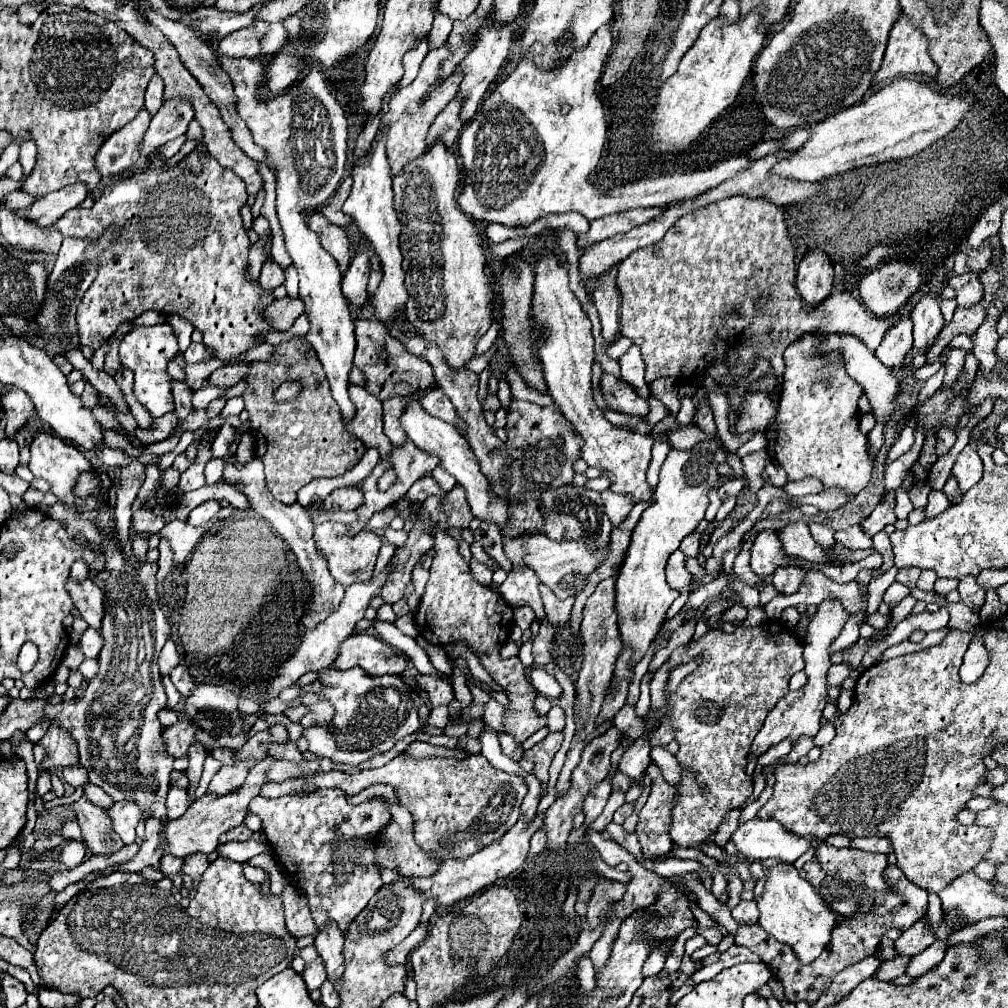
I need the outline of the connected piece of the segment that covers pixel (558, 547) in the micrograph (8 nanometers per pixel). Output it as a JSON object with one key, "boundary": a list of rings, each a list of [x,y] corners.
{"boundary":[[[545,535],[519,537],[519,539],[513,539],[513,541],[505,543],[505,555],[509,557],[509,561],[515,563],[515,565],[531,567],[537,573],[537,577],[541,579],[541,583],[545,583],[557,595],[559,595],[557,583],[559,583],[559,579],[563,575],[567,575],[567,573],[583,573],[583,575],[593,573],[609,557],[609,549],[611,549],[611,543],[605,545],[603,549],[589,549],[583,539],[553,541],[553,539],[545,537]]]}

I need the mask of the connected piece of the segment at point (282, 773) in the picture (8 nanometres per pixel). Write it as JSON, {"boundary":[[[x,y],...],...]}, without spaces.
{"boundary":[[[283,759],[281,763],[277,761],[275,767],[271,767],[271,769],[267,771],[267,779],[275,781],[275,783],[281,783],[281,781],[285,781],[285,779],[289,779],[289,777],[315,775],[317,769],[319,769],[319,763],[317,763],[317,761],[309,761],[307,765],[295,765],[295,763]]]}

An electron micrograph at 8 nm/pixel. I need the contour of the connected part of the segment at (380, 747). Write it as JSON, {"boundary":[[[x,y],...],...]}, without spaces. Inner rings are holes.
{"boundary":[[[353,667],[349,671],[323,669],[319,679],[325,683],[323,695],[335,705],[333,731],[327,731],[327,725],[313,725],[303,731],[309,741],[309,751],[319,757],[327,757],[333,761],[343,761],[347,765],[359,765],[373,755],[381,755],[389,751],[397,741],[405,735],[415,733],[421,727],[419,707],[423,705],[421,691],[411,687],[399,675],[367,675],[361,667]]]}

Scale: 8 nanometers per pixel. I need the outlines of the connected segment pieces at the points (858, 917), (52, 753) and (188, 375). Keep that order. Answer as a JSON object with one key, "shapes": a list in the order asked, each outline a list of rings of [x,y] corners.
{"shapes":[[[[889,865],[889,869],[885,869],[885,877],[889,877],[889,885],[893,885],[893,893],[869,893],[869,889],[861,889],[861,885],[849,885],[849,881],[841,881],[841,877],[833,877],[833,875],[825,877],[821,889],[827,889],[827,885],[839,883],[845,889],[855,891],[861,899],[871,897],[873,905],[867,911],[863,911],[865,905],[859,903],[857,911],[853,915],[837,913],[837,929],[833,929],[833,939],[823,949],[823,953],[809,965],[799,963],[797,955],[789,949],[789,945],[779,943],[773,935],[765,933],[757,923],[739,925],[737,935],[735,935],[735,943],[749,947],[751,951],[755,951],[761,957],[761,961],[765,965],[769,965],[773,977],[783,983],[785,997],[791,1003],[807,1001],[809,1005],[813,1005],[831,987],[837,973],[841,973],[849,965],[855,965],[855,963],[859,963],[859,961],[863,961],[863,959],[877,953],[877,945],[879,945],[881,937],[887,933],[887,929],[899,927],[899,925],[905,925],[905,929],[907,929],[913,921],[917,921],[925,913],[925,909],[927,909],[927,891],[925,889],[913,885],[905,877],[905,873],[901,873],[901,869],[897,865]]],[[[55,723],[49,727],[45,737],[41,739],[41,745],[47,749],[47,759],[43,761],[43,769],[57,769],[75,765],[79,761],[77,743],[71,737],[69,731],[59,729]]],[[[181,351],[175,353],[175,359],[177,359],[177,365],[183,367],[183,371],[185,371],[185,385],[187,385],[191,391],[201,389],[203,383],[207,381],[207,377],[209,377],[215,369],[219,369],[221,365],[225,365],[225,363],[219,361],[219,359],[211,359],[211,361],[207,361],[207,363],[195,363],[195,365],[191,365],[191,363],[183,361],[183,353],[181,353]]]]}

